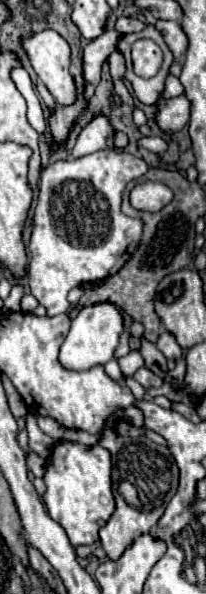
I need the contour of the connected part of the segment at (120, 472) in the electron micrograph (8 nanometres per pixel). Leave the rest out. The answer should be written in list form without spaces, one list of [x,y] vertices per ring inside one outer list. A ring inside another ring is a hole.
[[[104,429],[100,445],[112,455],[112,491],[116,499],[116,511],[100,529],[100,541],[106,555],[116,561],[134,543],[136,537],[150,533],[154,523],[158,523],[158,519],[162,517],[166,503],[174,497],[174,491],[178,489],[178,465],[174,463],[174,457],[170,455],[170,451],[166,451],[166,447],[154,443],[146,435],[122,437],[114,431]],[[126,483],[134,487],[138,503],[128,503],[128,499],[124,497]]]

